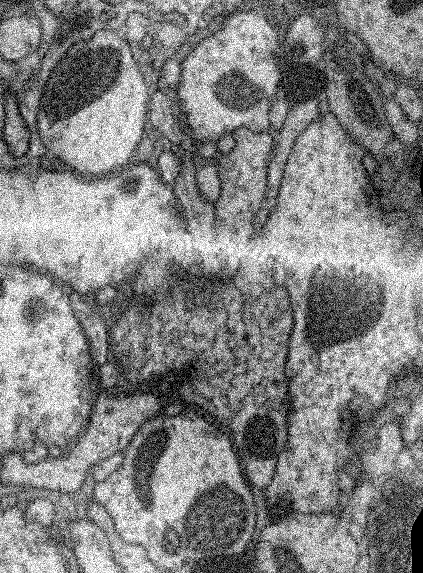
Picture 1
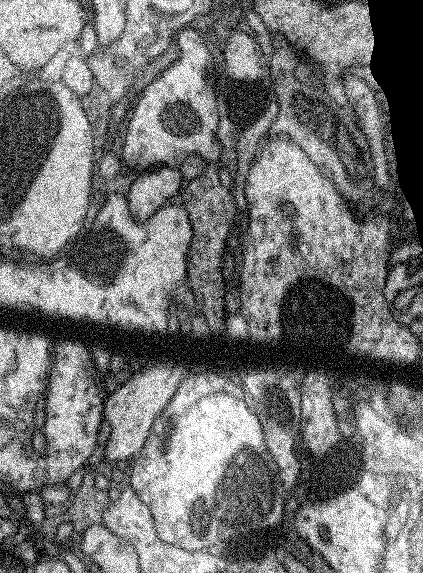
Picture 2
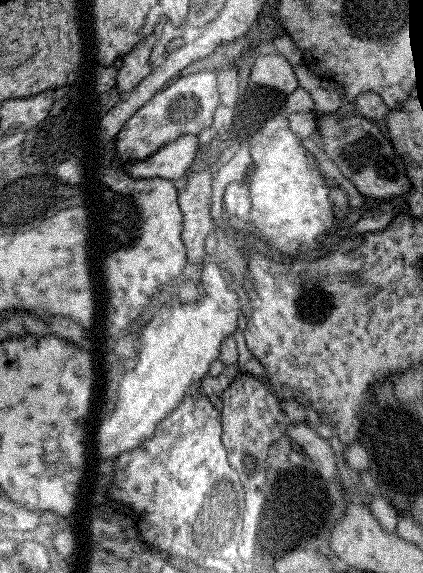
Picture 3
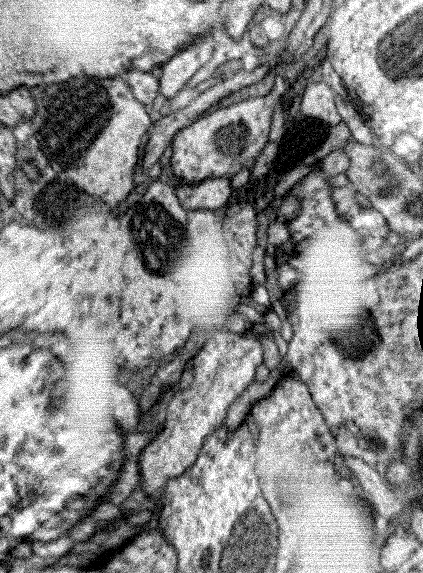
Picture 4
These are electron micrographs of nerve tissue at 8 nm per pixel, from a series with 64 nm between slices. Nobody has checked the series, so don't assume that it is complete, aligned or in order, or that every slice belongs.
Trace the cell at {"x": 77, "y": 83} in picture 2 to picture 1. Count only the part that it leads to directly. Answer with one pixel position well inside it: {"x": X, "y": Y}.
{"x": 138, "y": 28}

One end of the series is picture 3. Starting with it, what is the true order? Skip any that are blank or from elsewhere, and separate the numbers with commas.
3, 4, 2, 1

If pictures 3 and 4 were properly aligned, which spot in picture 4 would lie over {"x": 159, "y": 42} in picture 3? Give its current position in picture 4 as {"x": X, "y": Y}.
{"x": 210, "y": 64}

